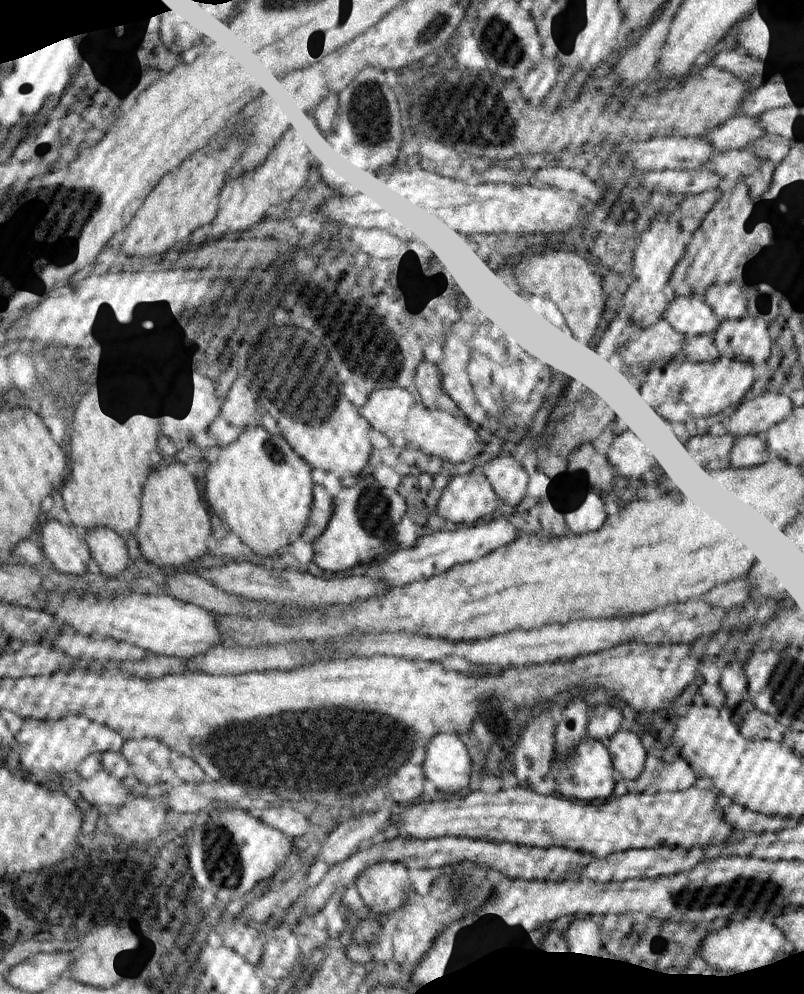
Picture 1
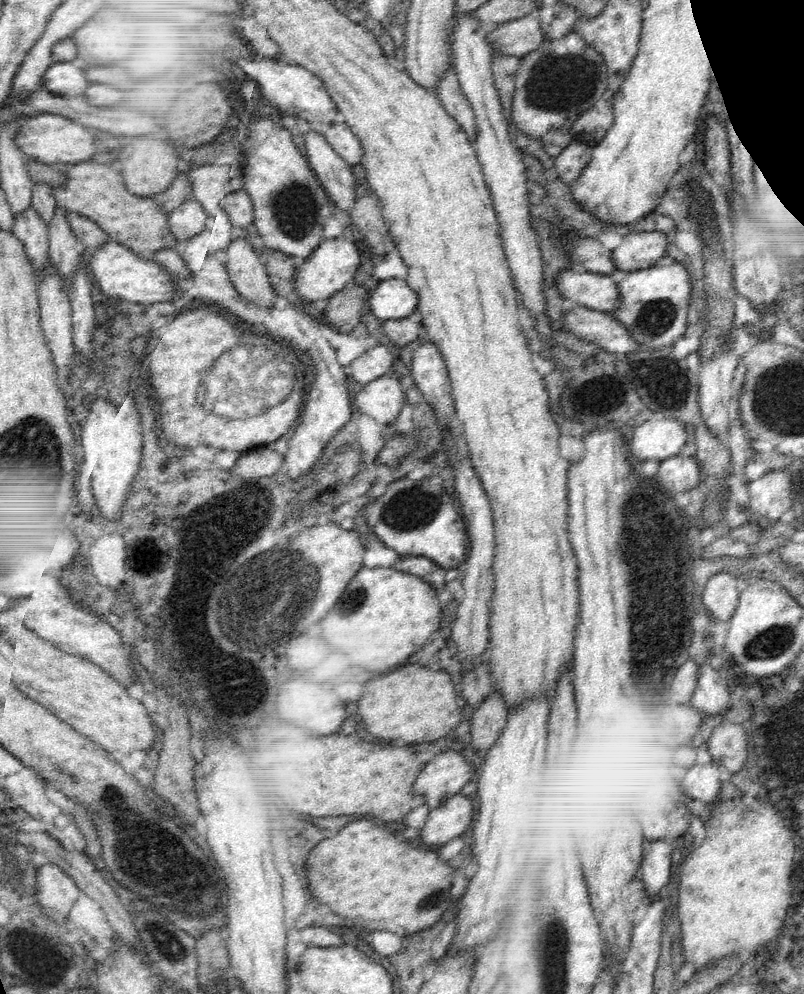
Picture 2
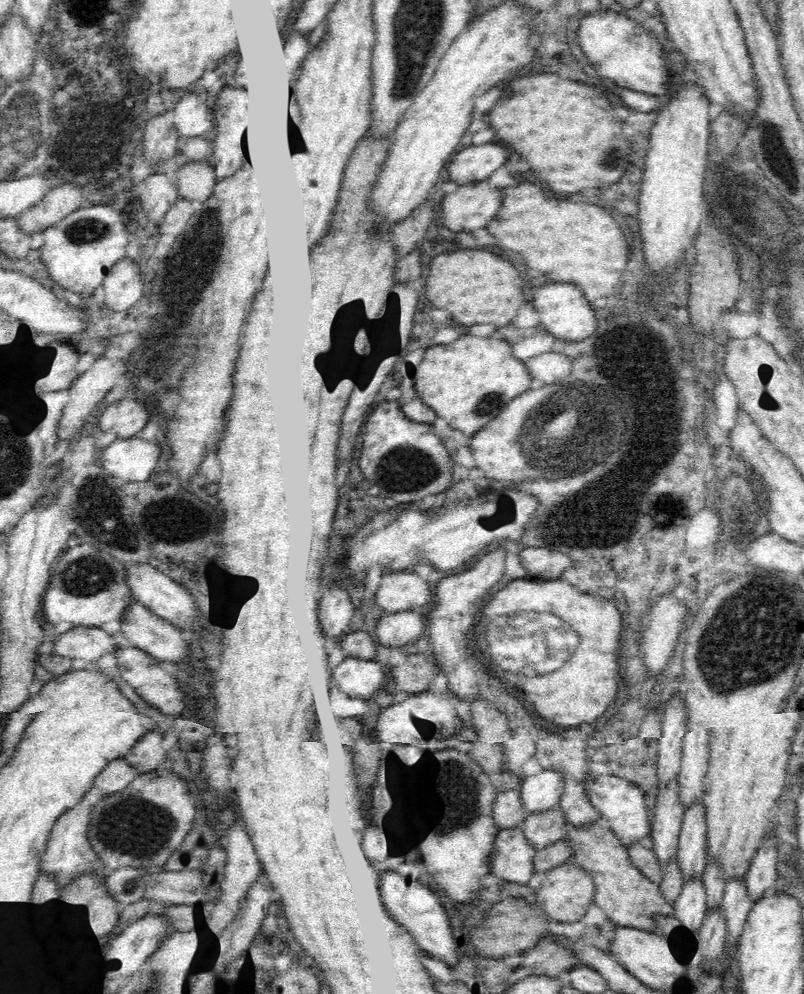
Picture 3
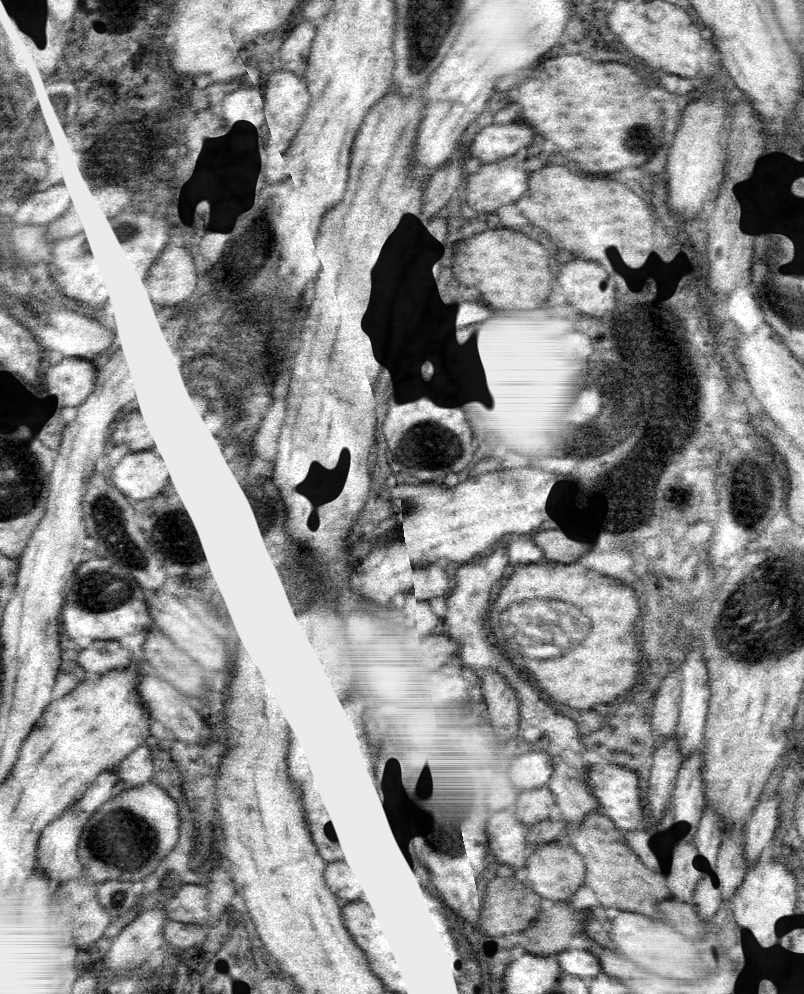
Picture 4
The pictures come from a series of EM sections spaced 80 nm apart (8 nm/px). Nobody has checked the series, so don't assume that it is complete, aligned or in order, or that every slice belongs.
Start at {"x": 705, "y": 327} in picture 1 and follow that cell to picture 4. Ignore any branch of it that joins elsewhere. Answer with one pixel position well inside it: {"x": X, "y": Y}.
{"x": 530, "y": 772}

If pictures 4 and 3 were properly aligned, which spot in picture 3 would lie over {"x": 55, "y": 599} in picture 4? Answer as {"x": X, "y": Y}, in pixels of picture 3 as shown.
{"x": 41, "y": 581}

